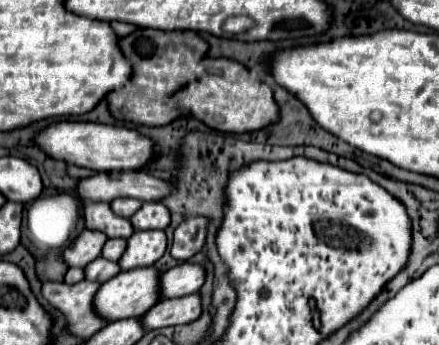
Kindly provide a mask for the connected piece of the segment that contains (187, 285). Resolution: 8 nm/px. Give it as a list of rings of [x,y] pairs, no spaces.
[[[179,264],[159,278],[159,296],[165,298],[181,298],[187,294],[195,294],[205,280],[205,268],[199,264]]]

